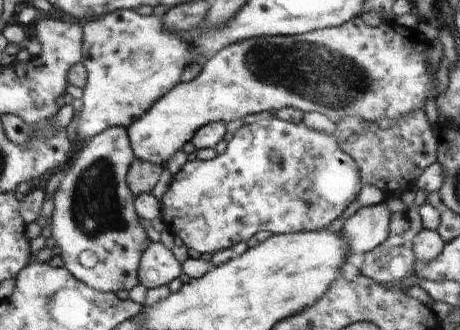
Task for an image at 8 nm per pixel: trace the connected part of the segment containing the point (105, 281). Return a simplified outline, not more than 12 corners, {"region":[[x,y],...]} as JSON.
{"region":[[107,128],[47,191],[64,267],[94,290],[139,284],[149,238],[125,174],[129,132]]}

